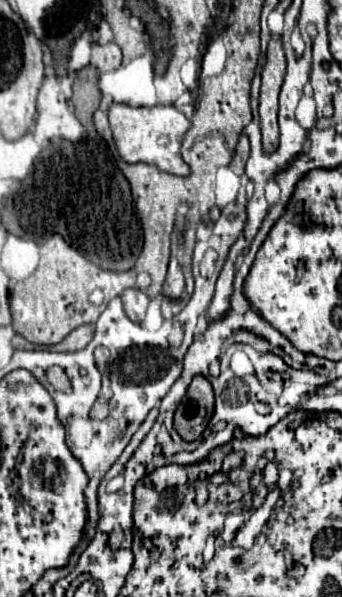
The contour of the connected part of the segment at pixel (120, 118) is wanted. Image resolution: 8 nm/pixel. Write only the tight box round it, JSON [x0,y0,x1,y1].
[109,104,191,176]

